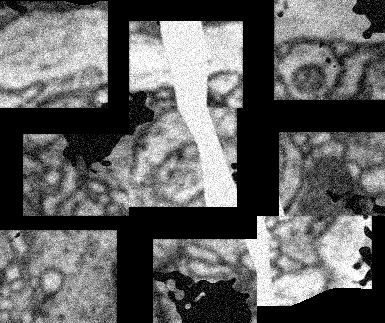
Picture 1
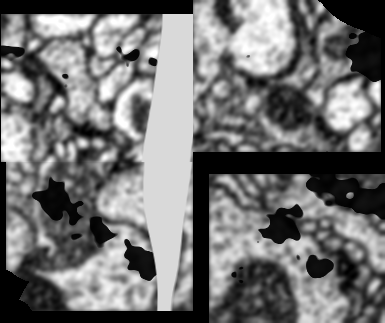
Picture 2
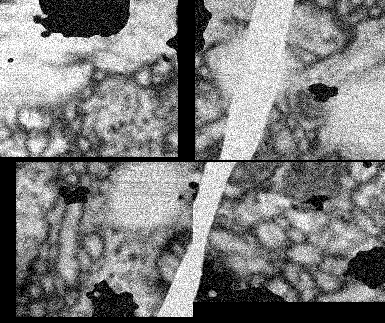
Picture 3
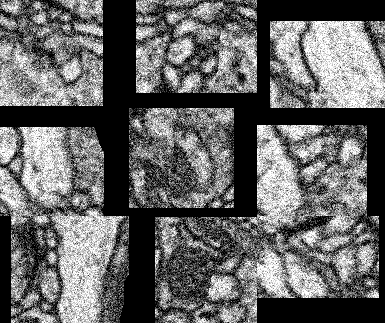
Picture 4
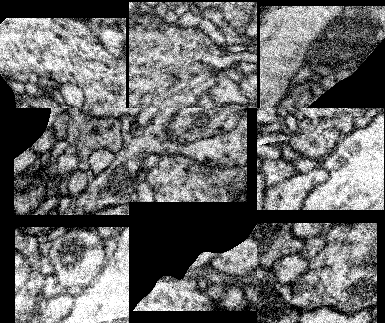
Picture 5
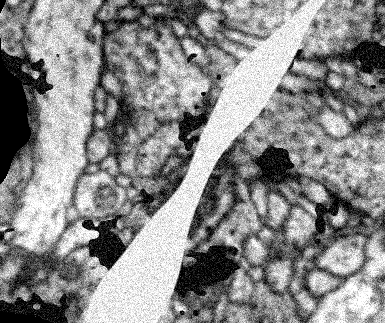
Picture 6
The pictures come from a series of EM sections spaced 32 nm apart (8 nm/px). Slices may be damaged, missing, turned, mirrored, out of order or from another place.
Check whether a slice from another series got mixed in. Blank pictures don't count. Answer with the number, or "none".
2

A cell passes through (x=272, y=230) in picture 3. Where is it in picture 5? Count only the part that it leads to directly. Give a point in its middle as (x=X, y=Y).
(x=77, y=181)

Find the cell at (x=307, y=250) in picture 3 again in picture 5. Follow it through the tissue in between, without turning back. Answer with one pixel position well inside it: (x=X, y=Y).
(x=67, y=161)

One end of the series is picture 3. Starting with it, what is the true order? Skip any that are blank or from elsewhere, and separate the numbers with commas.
3, 4, 6, 5, 1

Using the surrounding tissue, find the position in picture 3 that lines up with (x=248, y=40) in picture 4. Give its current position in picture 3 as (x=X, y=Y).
(x=96, y=116)

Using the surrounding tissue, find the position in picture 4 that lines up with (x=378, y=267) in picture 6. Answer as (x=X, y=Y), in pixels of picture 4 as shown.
(x=267, y=281)

